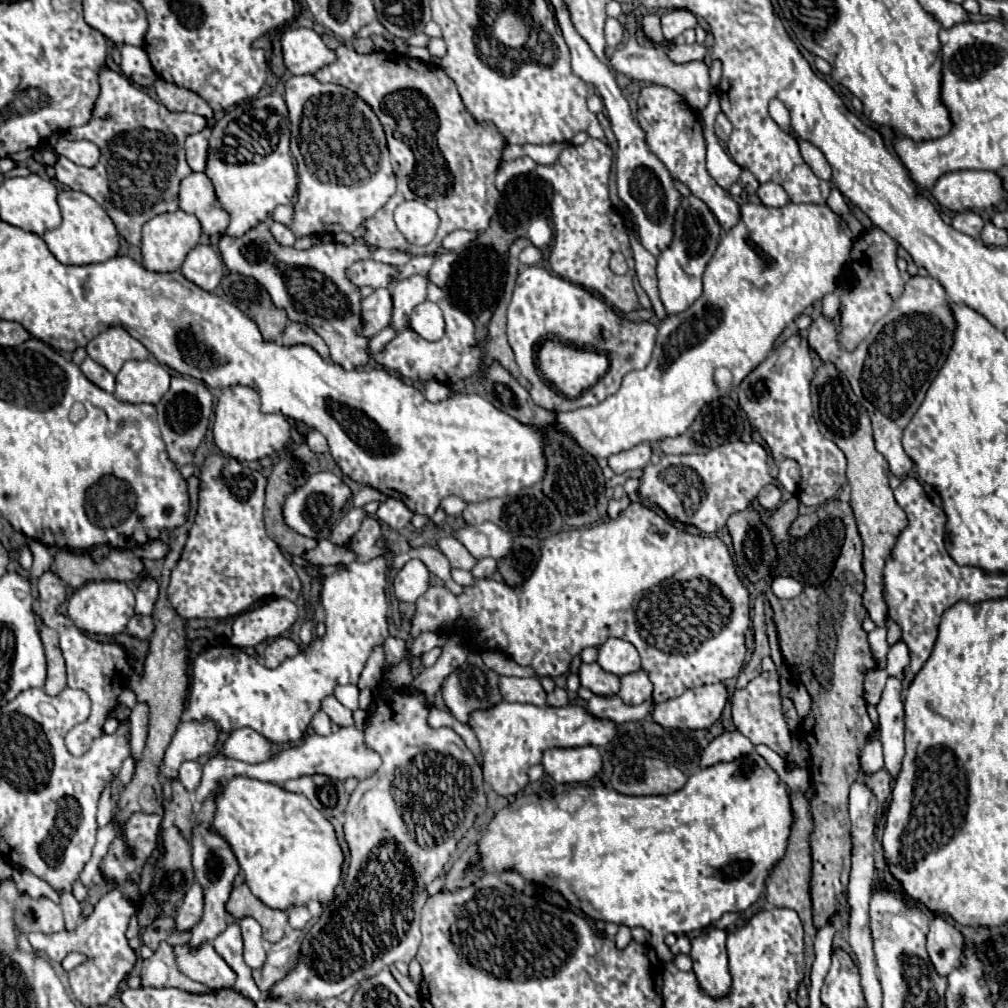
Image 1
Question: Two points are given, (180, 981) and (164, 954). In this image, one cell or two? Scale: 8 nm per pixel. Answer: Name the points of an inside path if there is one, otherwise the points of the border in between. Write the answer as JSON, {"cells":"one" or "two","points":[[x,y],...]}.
{"cells":"one","points":[[172,969]]}

